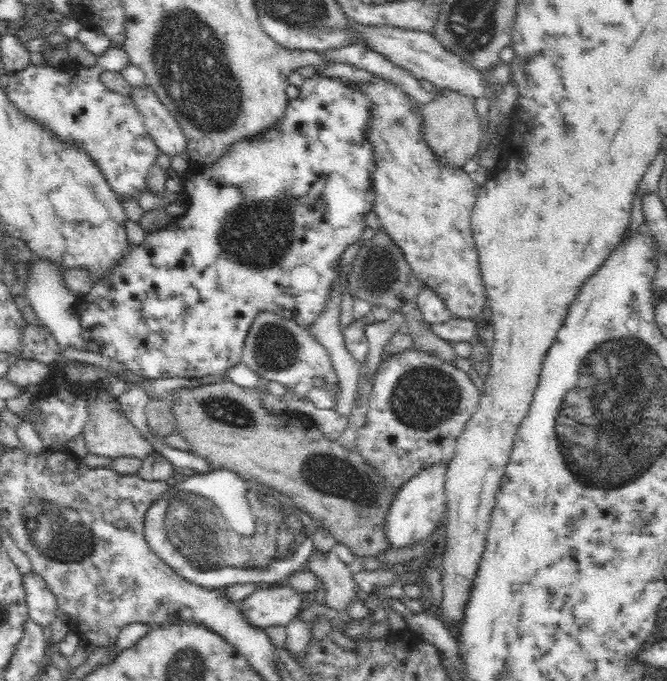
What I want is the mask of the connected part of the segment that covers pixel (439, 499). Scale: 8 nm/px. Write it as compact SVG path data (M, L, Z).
M445 460L430 462L410 476L396 494L387 514L387 536L394 547L404 547L417 541L426 541L436 524L447 510L445 491L446 473L449 463Z

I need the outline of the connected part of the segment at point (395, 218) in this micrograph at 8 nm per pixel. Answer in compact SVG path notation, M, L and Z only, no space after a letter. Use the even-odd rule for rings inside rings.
M374 74L370 82L351 82L350 87L368 102L362 137L372 151L373 210L383 229L402 248L416 277L434 287L454 317L473 320L485 314L487 295L469 223L479 184L462 167L442 160L428 144L423 114L391 78Z

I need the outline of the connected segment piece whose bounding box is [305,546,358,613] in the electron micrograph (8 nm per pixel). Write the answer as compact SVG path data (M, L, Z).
M314 546L305 566L324 579L326 604L344 613L349 602L355 600L355 592L358 590L348 565L340 560L334 550L320 551Z

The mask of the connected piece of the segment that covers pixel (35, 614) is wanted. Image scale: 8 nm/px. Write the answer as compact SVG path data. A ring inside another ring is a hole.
M34 569L20 576L29 616L43 627L49 626L49 622L60 609L55 594L48 586L46 579Z

